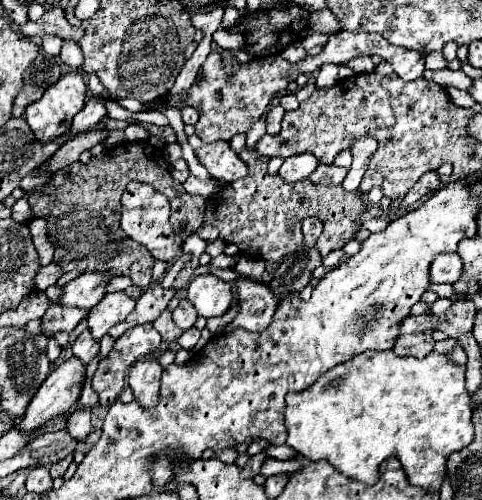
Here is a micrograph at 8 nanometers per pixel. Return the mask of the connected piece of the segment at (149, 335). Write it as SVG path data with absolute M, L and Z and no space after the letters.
M152 324L134 326L134 328L126 330L126 332L114 342L114 348L112 348L110 354L100 362L100 366L98 366L98 370L96 370L94 378L92 378L92 388L94 388L94 392L98 394L98 400L100 400L98 404L100 404L102 408L112 406L112 402L116 402L116 400L120 398L120 394L122 394L122 390L124 390L126 370L128 370L134 362L138 362L140 358L144 358L144 356L156 352L158 346L160 346L160 342L162 342L162 340L160 340L160 334L154 330Z

